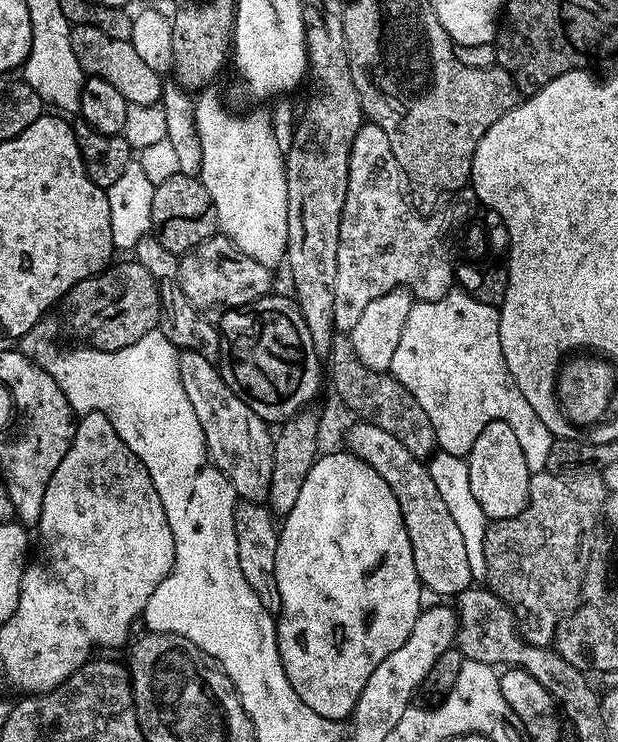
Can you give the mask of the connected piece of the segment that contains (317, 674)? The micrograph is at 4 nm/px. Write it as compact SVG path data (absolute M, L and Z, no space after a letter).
M347 450L326 452L317 455L314 466L310 466L310 474L306 474L306 482L302 482L302 490L298 493L298 502L294 502L294 510L290 510L290 514L283 517L278 528L272 579L276 596L280 599L280 621L274 624L274 631L284 673L300 701L326 721L344 722L351 717L370 674L374 674L374 670L378 670L382 661L390 658L390 654L394 654L394 650L398 650L398 646L402 646L402 642L410 638L410 630L414 630L414 622L422 611L422 603L420 604L422 585L420 575L416 573L410 538L404 525L402 510L398 506L398 498L394 498L394 490L390 490L390 486L386 486L384 479L352 452Z

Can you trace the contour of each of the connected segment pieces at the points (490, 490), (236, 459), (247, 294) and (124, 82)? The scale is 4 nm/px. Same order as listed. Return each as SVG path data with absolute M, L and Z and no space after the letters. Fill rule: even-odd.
M495 420L482 428L466 457L471 491L489 521L516 517L529 500L531 472L510 424Z
M185 351L180 356L180 381L184 383L186 398L198 416L204 441L208 447L208 459L228 479L228 485L244 502L264 502L268 499L270 470L272 469L273 437L255 436L252 433L254 417L246 402L235 398L216 400L216 392L208 388L204 375L210 368L209 361L203 360L197 352Z
M221 234L204 240L197 248L183 253L178 260L178 286L184 291L189 304L197 310L235 310L245 304L253 304L258 297L273 291L272 276L269 268L240 252L227 236Z
M77 24L72 29L72 45L82 70L88 76L97 76L110 82L110 86L116 87L118 94L122 94L122 98L126 98L129 104L146 106L161 101L165 81L161 73L150 70L150 66L138 58L131 40L110 38L110 34L102 34L102 30L94 26Z

